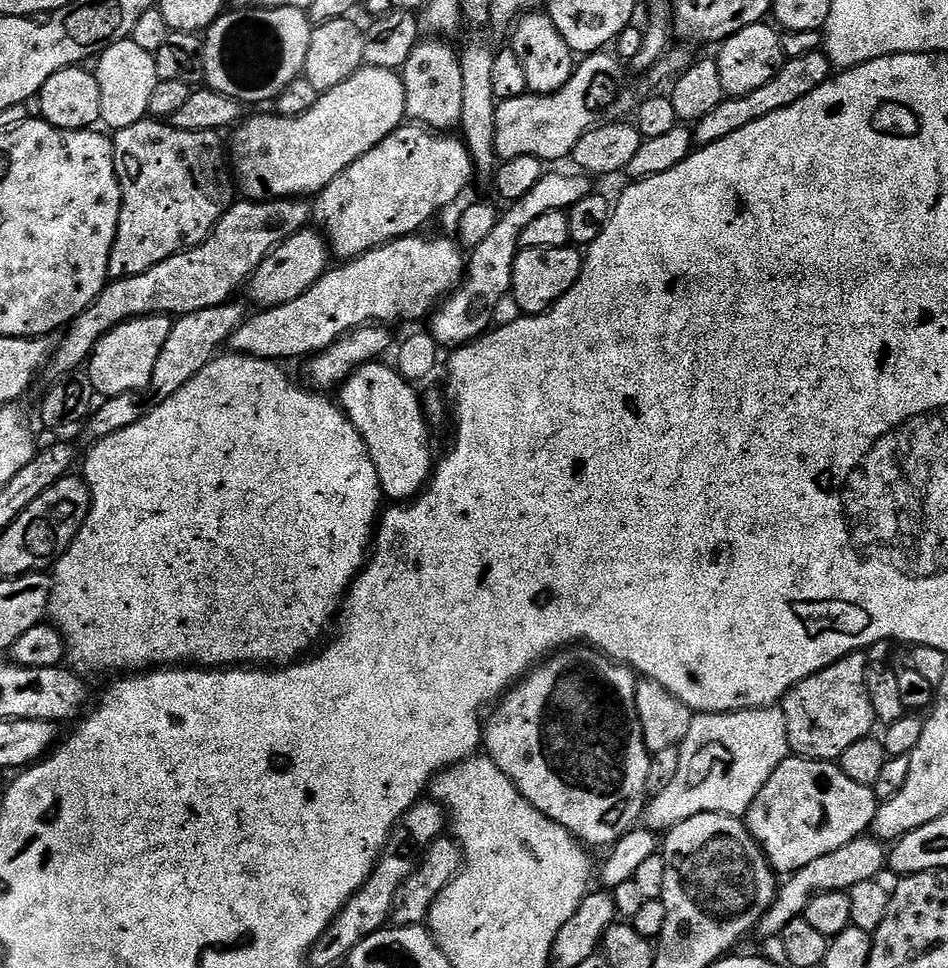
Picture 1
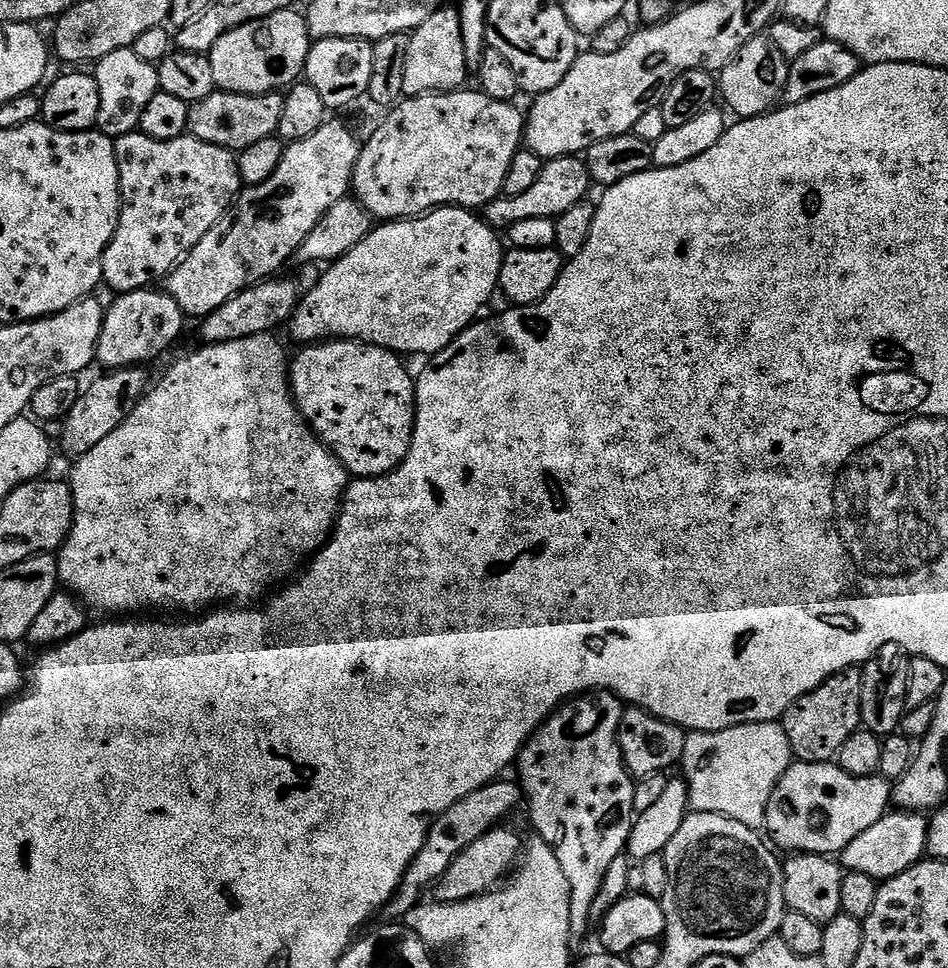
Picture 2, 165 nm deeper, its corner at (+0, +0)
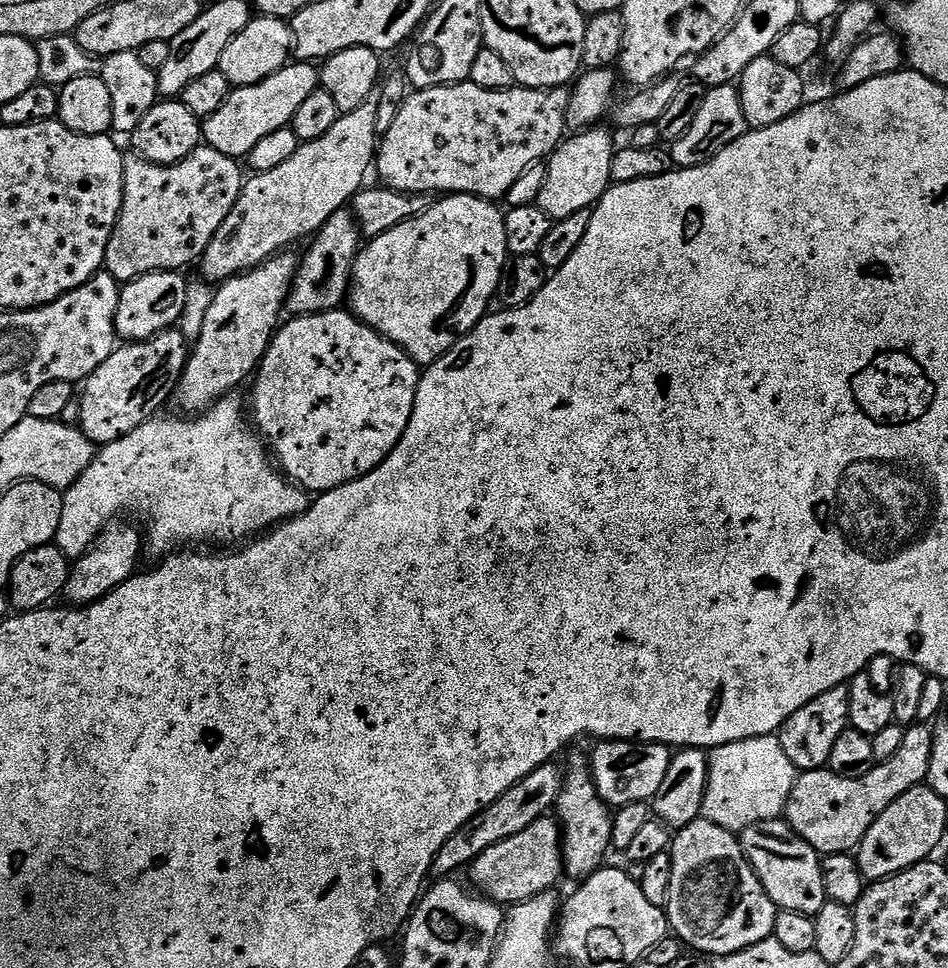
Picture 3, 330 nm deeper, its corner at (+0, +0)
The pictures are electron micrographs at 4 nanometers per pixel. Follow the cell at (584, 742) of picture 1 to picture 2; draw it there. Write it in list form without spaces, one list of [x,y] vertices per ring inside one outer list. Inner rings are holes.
[[[611,692],[577,696],[560,705],[520,751],[518,783],[526,808],[528,804],[528,816],[536,827],[535,835],[552,847],[562,865],[562,874],[566,874],[566,882],[570,882],[570,930],[576,938],[587,934],[592,920],[592,903],[598,898],[606,870],[610,870],[614,858],[625,855],[632,833],[637,781],[628,773],[620,749],[620,724],[625,711],[620,697]]]

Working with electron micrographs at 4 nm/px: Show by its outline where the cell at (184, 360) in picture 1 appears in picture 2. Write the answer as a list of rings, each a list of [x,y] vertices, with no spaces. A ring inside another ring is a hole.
[[[269,278],[261,280],[259,284],[251,284],[246,290],[230,298],[230,302],[218,306],[218,310],[203,317],[201,324],[204,325],[200,328],[201,334],[204,335],[203,343],[234,342],[238,338],[250,338],[263,332],[275,333],[279,324],[287,325],[302,299],[302,292],[301,289],[296,289],[294,281],[280,279]]]

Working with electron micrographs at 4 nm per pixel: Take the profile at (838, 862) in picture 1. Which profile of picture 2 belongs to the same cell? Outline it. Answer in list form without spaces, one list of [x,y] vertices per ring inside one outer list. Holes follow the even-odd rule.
[[[903,810],[889,811],[881,820],[874,822],[870,830],[858,834],[858,838],[844,848],[843,867],[848,872],[866,874],[877,882],[889,880],[925,859],[929,835],[930,820],[927,815]]]

